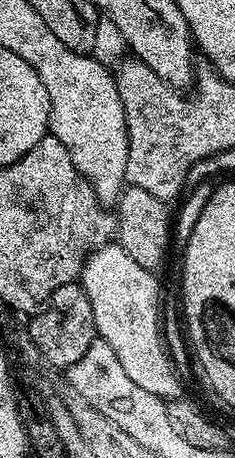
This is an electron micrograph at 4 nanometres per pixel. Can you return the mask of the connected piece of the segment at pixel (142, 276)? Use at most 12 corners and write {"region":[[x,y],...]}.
{"region":[[116,242],[79,282],[127,377],[182,391],[161,336],[154,272]]}

